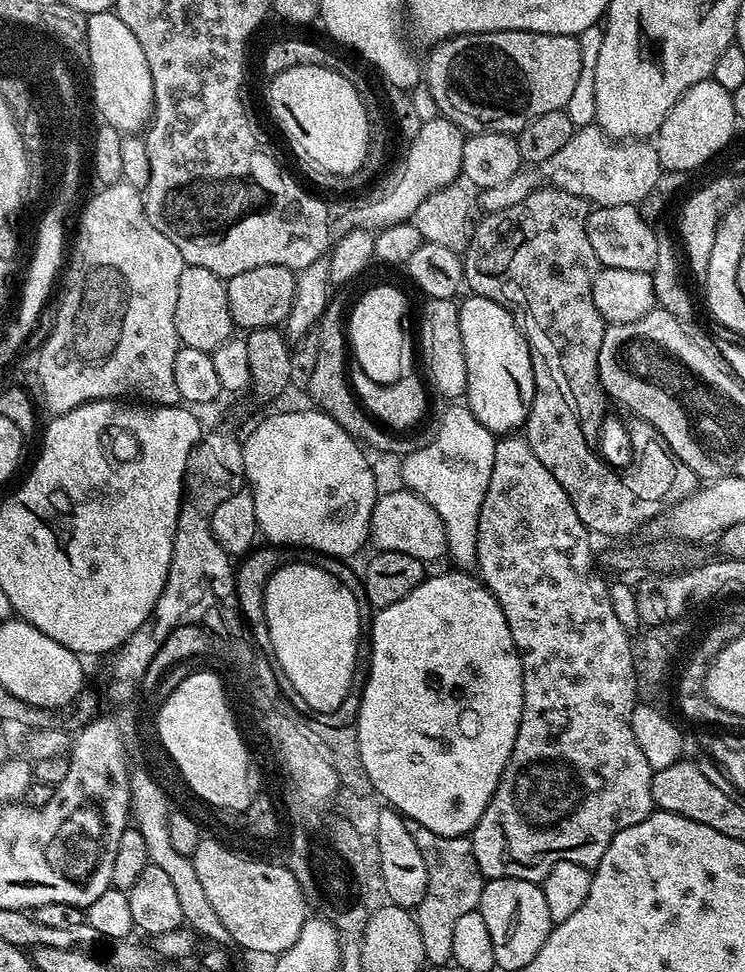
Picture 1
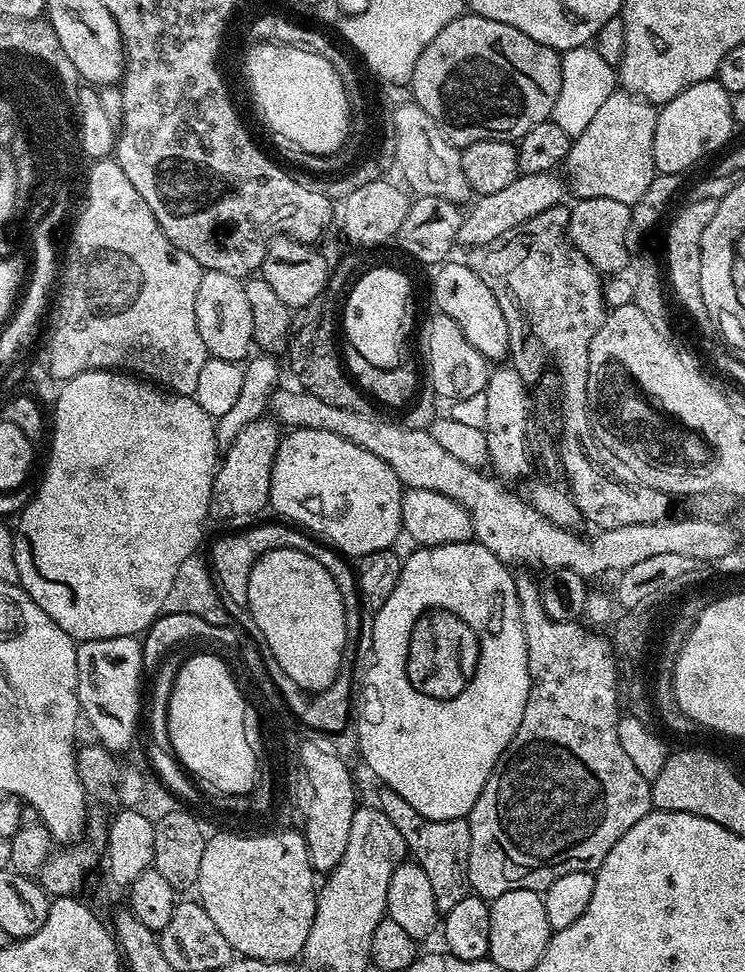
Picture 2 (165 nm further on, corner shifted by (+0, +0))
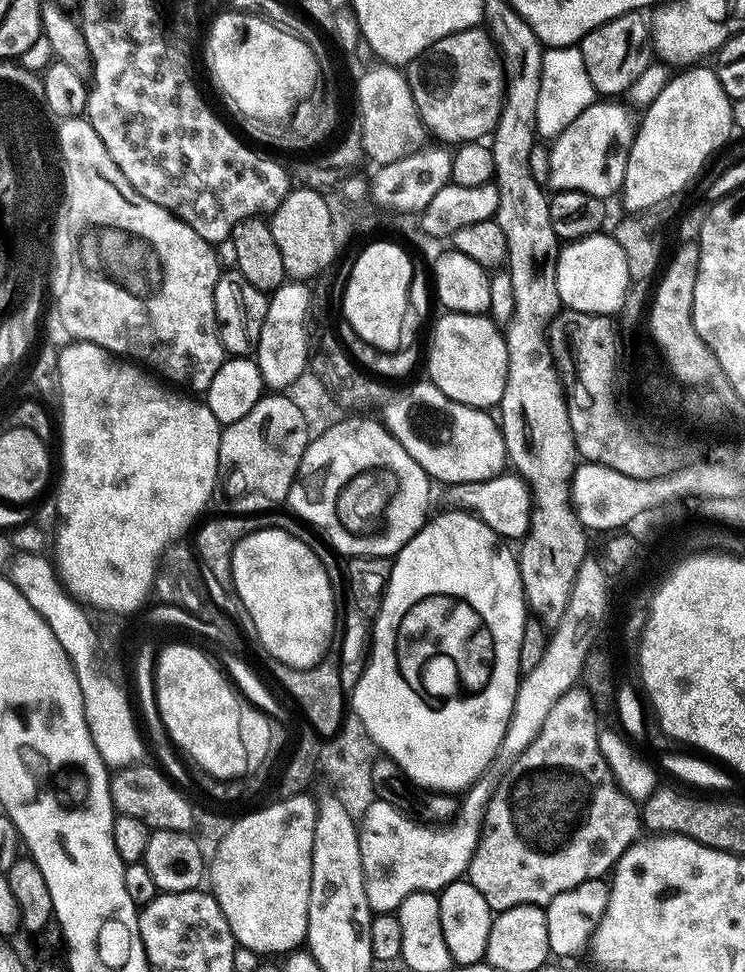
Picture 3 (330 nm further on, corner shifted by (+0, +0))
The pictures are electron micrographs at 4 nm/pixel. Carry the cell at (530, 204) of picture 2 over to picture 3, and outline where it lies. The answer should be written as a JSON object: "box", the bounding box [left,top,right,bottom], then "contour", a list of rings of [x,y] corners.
{"box":[547,104,634,198],"contour":[[[591,104],[562,134],[551,141],[550,174],[547,187],[557,192],[585,192],[609,198],[624,186],[628,151],[632,148],[634,120],[620,104]]]}

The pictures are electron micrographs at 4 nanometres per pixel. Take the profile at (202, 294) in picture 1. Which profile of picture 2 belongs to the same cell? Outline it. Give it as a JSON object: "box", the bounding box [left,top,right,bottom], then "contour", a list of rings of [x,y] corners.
{"box":[194,270,254,362],"contour":[[[222,270],[201,271],[198,294],[194,298],[194,322],[198,324],[198,335],[202,338],[209,357],[237,362],[249,359],[254,348],[254,321],[241,277],[222,274]]]}

